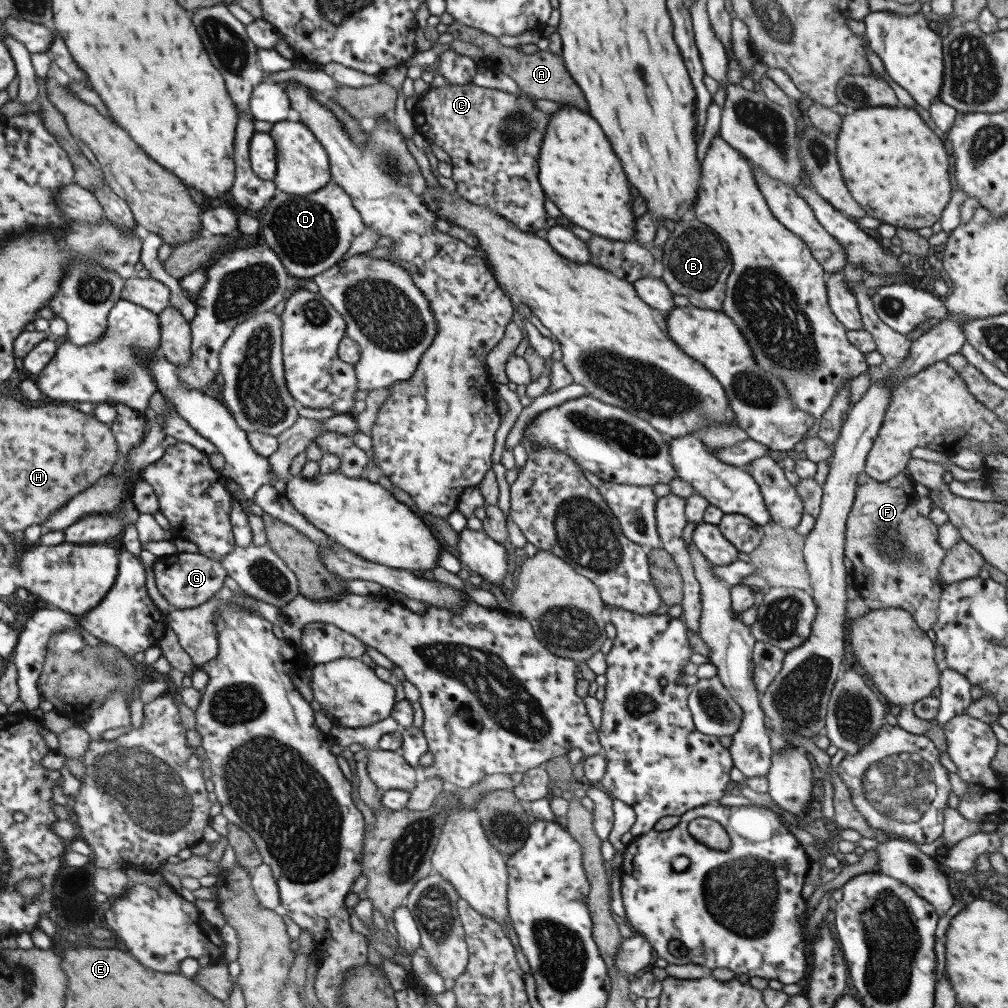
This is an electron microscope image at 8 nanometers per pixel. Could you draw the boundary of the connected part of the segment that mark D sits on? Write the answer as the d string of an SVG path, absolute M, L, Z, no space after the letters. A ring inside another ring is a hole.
M331 181L309 194L287 194L276 189L269 204L261 211L257 237L275 252L290 278L310 279L337 264L364 224L347 193Z

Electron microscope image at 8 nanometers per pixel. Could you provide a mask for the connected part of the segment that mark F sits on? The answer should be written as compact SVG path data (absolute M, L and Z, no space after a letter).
M906 469L883 482L860 472L845 521L844 556L851 562L852 587L867 608L905 610L925 631L937 619L939 598L946 586L937 571L946 550L938 543L938 525L917 514L915 503L919 495L919 488Z

